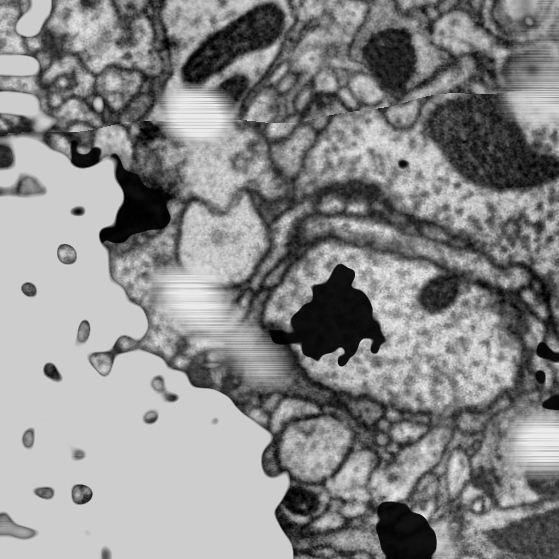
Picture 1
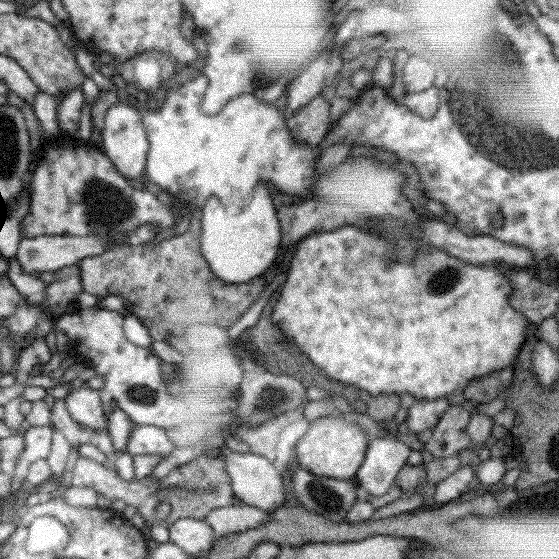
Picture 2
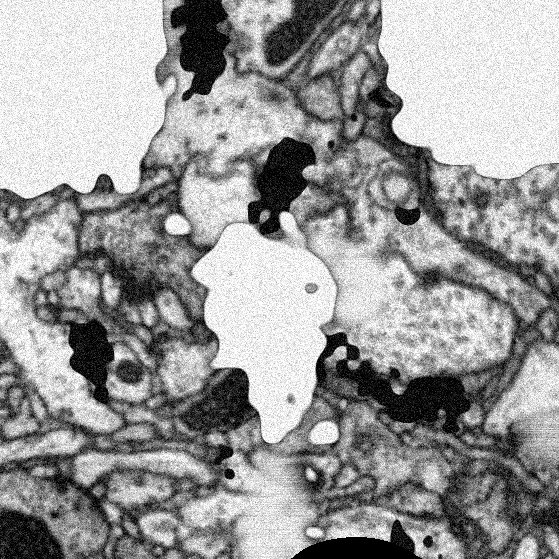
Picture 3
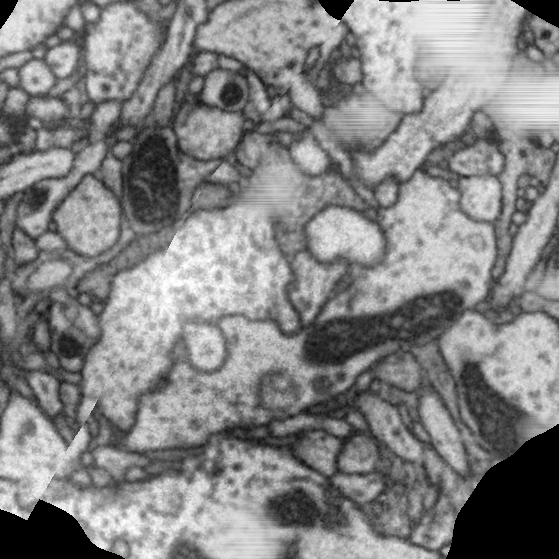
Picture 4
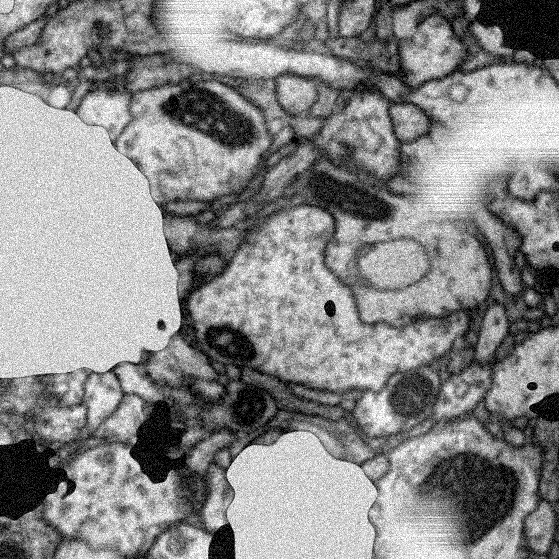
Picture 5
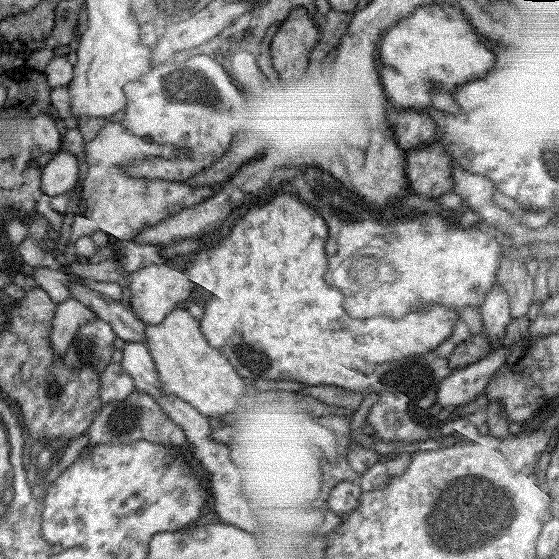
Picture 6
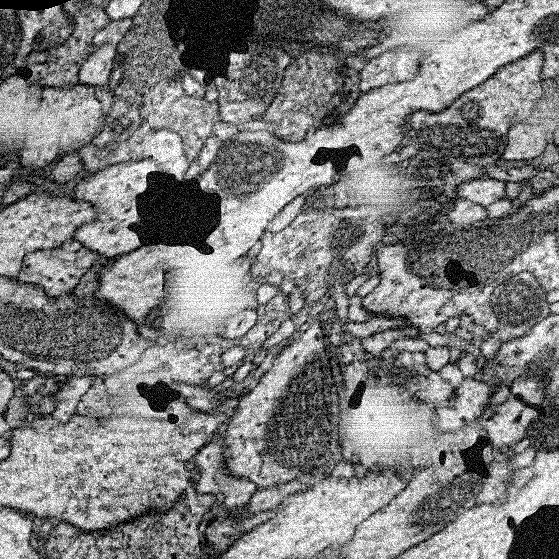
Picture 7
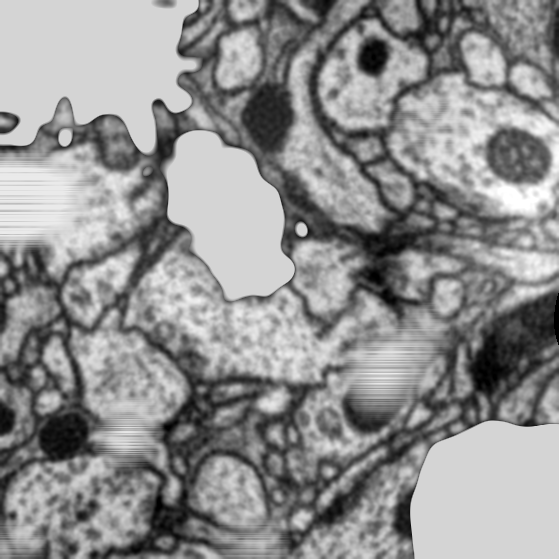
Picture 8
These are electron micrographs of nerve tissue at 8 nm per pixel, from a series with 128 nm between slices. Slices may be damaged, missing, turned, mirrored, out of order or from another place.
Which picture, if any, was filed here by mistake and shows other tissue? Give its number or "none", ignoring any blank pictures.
7

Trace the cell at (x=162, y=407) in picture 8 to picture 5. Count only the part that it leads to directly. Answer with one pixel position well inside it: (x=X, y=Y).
(x=173, y=361)

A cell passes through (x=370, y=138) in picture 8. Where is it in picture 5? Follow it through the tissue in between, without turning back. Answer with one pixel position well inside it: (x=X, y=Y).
(x=409, y=121)

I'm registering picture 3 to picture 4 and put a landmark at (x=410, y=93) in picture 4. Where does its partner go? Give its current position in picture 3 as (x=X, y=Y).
(x=66, y=205)

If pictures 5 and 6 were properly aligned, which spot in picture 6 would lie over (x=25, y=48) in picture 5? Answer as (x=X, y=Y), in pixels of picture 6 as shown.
(x=30, y=22)

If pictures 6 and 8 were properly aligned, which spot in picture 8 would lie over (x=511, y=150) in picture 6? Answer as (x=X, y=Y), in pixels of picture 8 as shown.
(x=455, y=158)

